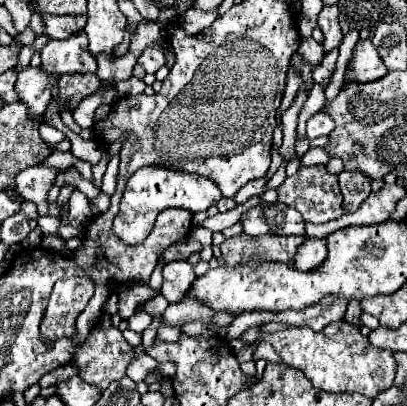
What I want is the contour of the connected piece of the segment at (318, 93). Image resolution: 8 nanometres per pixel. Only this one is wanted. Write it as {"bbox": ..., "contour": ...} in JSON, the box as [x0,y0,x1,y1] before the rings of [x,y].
{"bbox":[297,83,325,139],"contour":[[[317,83],[317,85],[311,89],[311,95],[309,95],[305,107],[303,107],[301,113],[299,113],[297,139],[305,139],[305,123],[307,123],[307,119],[309,119],[311,115],[315,115],[315,113],[323,107],[323,103],[325,103],[325,87]]]}

